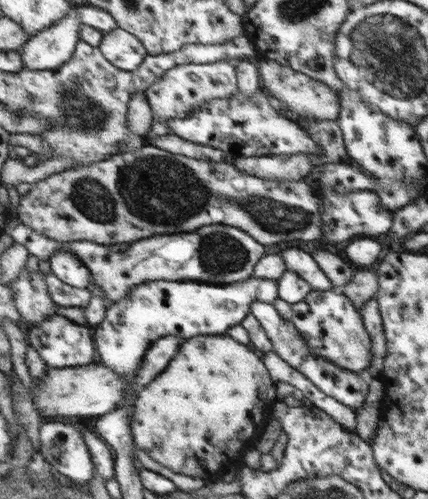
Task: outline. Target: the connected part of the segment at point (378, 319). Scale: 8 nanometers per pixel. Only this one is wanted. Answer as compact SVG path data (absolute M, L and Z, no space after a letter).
M377 297L369 300L361 309L366 330L371 334L373 342L373 363L366 375L375 377L385 369L388 347L384 330L383 314L380 312L380 303Z

